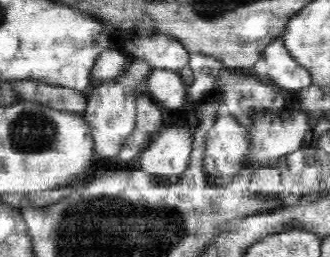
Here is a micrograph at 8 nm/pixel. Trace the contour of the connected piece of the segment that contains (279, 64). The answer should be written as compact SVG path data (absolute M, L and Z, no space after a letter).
M282 36L264 46L263 53L251 68L256 79L273 84L287 94L312 85L309 70L291 57Z

